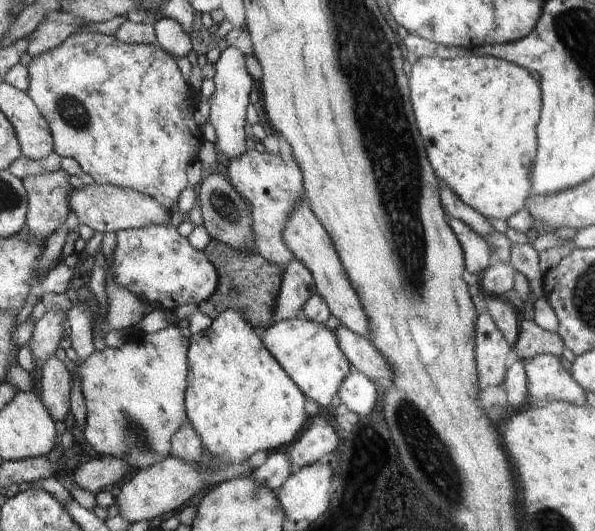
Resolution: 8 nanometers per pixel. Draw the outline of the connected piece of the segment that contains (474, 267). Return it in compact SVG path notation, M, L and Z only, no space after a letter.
M448 217L446 223L460 244L466 271L470 274L481 275L489 266L488 257L490 257L492 247L462 221Z

